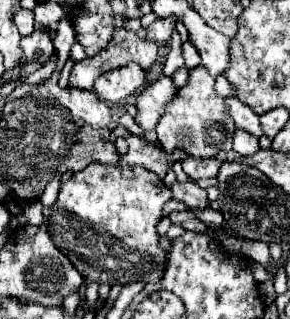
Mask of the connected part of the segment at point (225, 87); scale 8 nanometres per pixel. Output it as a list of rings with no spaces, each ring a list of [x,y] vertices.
[[[219,75],[216,77],[215,90],[218,95],[224,98],[234,96],[235,93],[232,85],[223,75]]]

